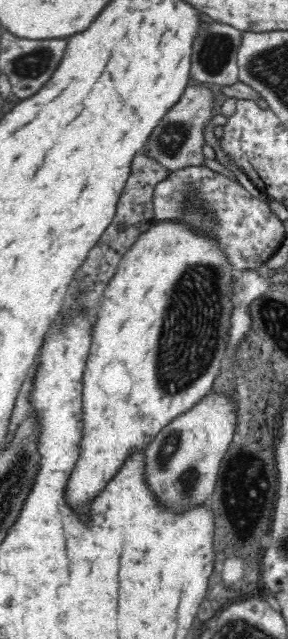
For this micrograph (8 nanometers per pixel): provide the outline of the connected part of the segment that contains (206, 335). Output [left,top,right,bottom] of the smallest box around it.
[65,222,236,521]

